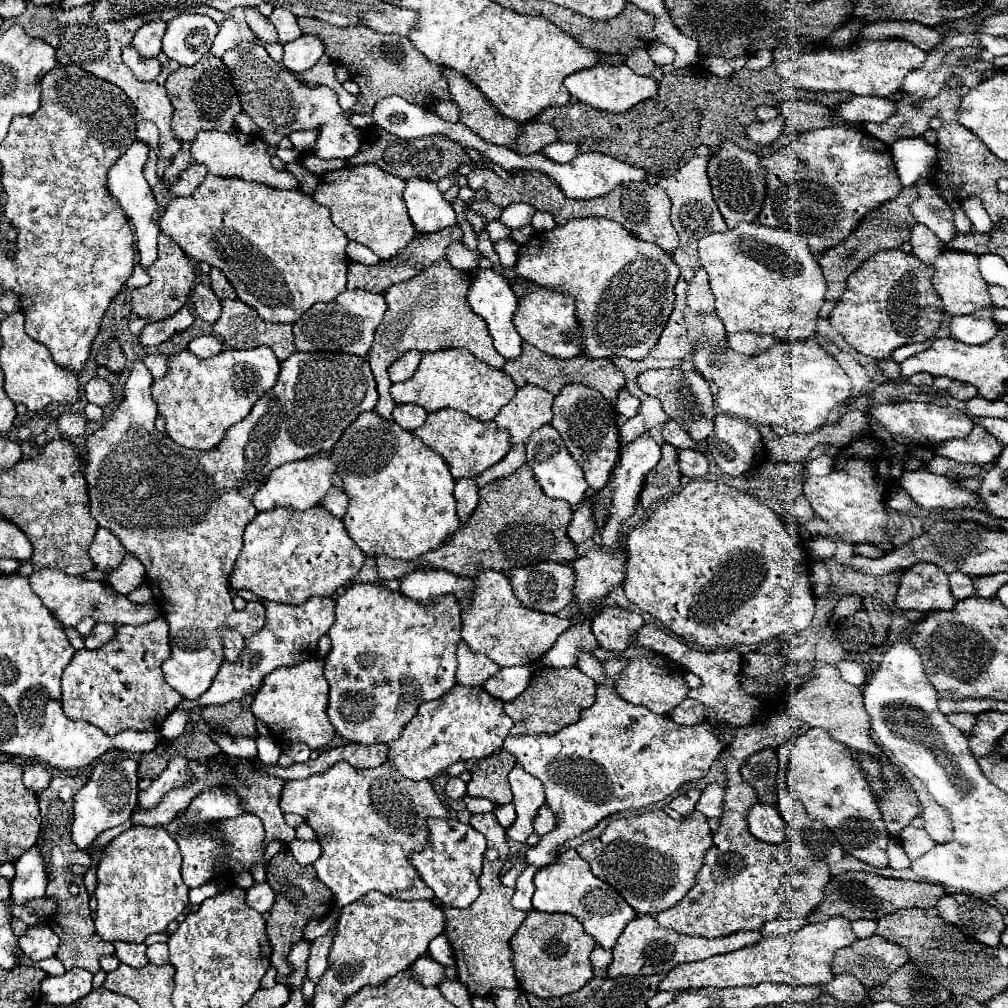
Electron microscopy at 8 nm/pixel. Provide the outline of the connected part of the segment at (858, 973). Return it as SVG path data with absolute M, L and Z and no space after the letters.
M873 935L867 939L857 939L853 945L837 951L833 969L839 969L839 973L855 973L855 977L865 977L865 987L873 987L877 983L885 983L889 975L907 959L907 949Z

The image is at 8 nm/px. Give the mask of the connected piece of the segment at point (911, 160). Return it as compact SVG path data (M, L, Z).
M922 137L899 139L891 147L895 167L903 185L913 185L919 177L935 173L937 149Z

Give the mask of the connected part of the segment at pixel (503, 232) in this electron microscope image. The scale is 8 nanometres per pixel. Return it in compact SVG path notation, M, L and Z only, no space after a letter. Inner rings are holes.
M499 219L489 221L489 223L485 225L485 229L487 229L487 233L489 233L489 237L491 237L491 241L493 241L493 243L497 243L497 241L501 241L501 239L509 239L509 237L511 237L511 229L509 229L509 227L505 227Z

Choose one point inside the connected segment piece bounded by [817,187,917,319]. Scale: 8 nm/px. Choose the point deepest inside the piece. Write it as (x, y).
(887, 227)

